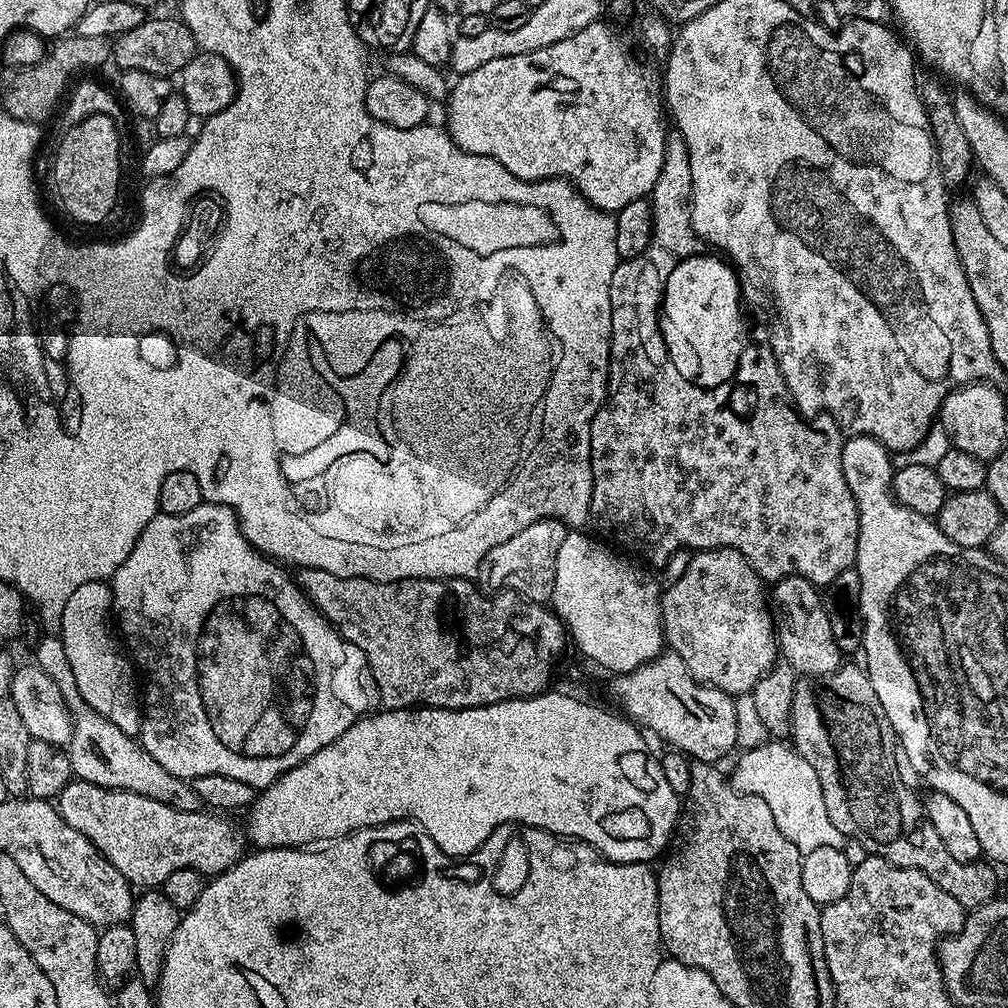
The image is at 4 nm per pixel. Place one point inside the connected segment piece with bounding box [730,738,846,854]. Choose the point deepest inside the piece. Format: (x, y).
(772, 771)

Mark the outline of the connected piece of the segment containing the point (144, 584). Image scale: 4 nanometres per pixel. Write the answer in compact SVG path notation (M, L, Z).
M205 502L194 506L194 510L187 514L157 514L148 523L146 530L142 530L138 542L134 542L134 550L126 554L126 562L122 562L122 566L118 566L116 573L110 577L111 611L114 620L120 623L119 635L135 667L139 671L141 668L144 674L138 743L150 754L150 758L154 758L154 762L162 762L170 774L189 782L195 782L206 774L222 774L226 778L238 778L238 782L246 782L254 789L263 790L306 758L318 754L318 750L330 746L330 742L346 734L354 722L369 715L377 707L376 683L368 669L366 654L362 654L358 646L340 637L338 629L314 607L295 579L291 575L287 576L283 570L275 559L252 547L242 534L240 522L232 508Z

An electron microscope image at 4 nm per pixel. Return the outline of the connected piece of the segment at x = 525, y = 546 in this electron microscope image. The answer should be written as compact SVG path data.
M539 520L534 526L526 526L514 538L494 546L486 558L482 558L478 573L478 584L485 593L512 592L531 600L533 604L544 604L551 601L554 590L554 574L558 566L558 550L566 542L569 525L560 520Z

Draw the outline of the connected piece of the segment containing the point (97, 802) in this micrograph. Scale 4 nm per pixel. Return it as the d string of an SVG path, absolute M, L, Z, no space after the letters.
M73 779L62 789L58 797L60 816L74 830L86 838L92 845L114 865L129 884L140 890L156 890L174 874L174 870L193 868L195 872L211 878L225 872L246 855L246 832L224 814L213 814L208 810L187 812L174 810L174 806L166 806L154 798L146 798L142 794L134 794L117 788L94 786L85 780Z

